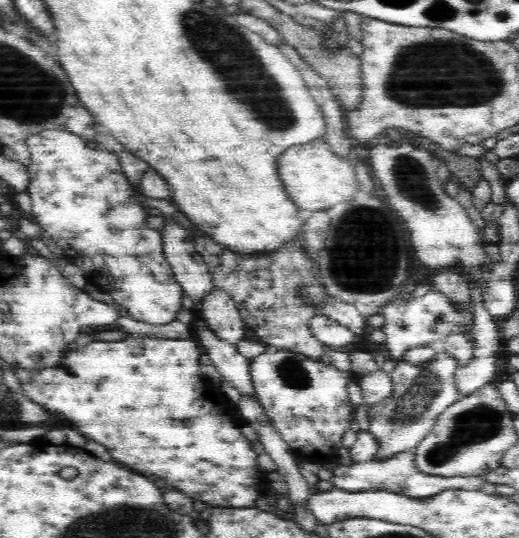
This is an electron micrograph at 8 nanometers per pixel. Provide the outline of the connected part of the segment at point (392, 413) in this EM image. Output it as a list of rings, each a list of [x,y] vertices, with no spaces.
[[[446,352],[437,354],[433,362],[427,362],[420,367],[404,362],[396,364],[390,374],[392,396],[368,407],[368,432],[376,442],[372,461],[391,459],[416,449],[420,441],[432,432],[441,412],[461,397],[456,385],[456,373],[459,368],[458,362]]]

